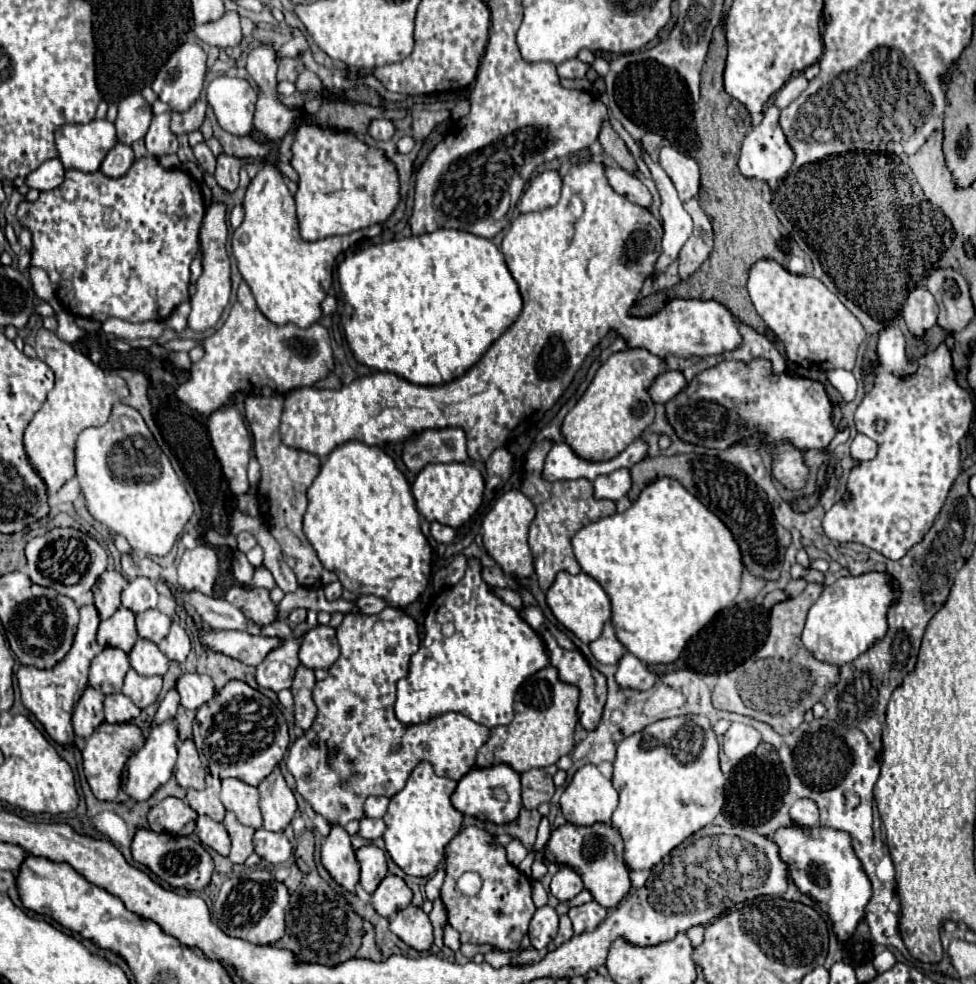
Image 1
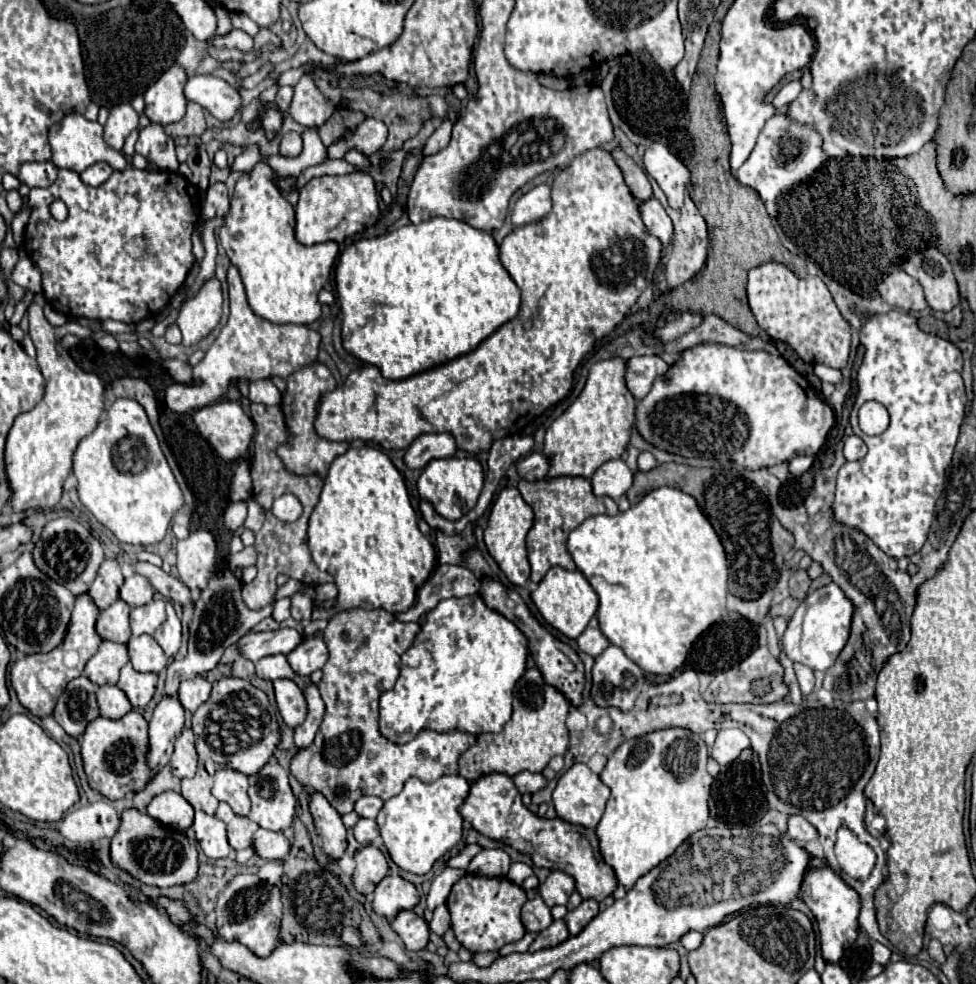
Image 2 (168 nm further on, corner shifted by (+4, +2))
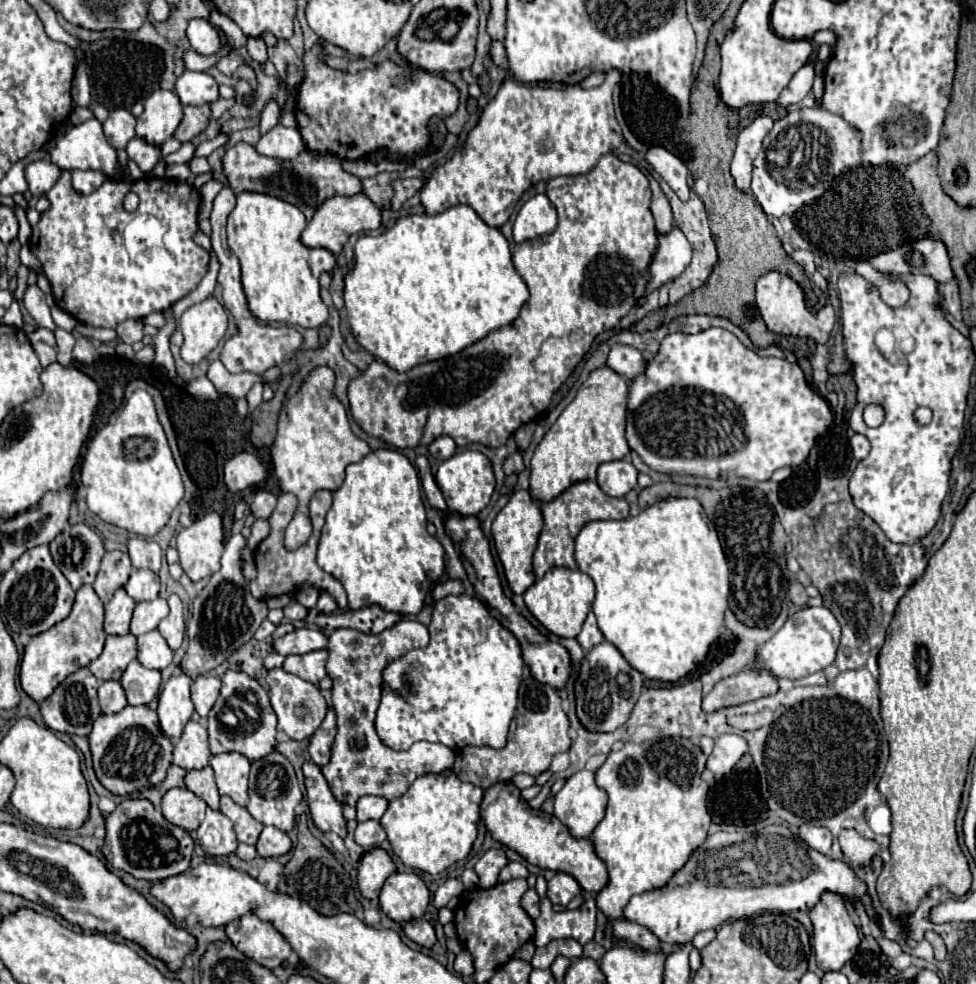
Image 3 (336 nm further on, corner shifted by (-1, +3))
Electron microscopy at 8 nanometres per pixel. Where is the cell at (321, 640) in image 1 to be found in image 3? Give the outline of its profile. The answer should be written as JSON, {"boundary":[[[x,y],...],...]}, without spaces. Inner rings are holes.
{"boundary":[[[308,652],[302,656],[286,656],[282,668],[312,684],[318,684],[326,676],[326,660],[328,652]]]}

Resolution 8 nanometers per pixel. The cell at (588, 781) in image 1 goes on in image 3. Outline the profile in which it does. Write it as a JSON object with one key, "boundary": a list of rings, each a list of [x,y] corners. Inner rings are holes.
{"boundary":[[[580,770],[554,796],[554,816],[574,838],[590,838],[604,816],[606,800],[606,792],[594,782],[594,772]]]}

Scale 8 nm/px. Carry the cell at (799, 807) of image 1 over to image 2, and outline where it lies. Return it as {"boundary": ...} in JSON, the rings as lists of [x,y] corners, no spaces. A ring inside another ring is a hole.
{"boundary":[[[789,815],[789,819],[787,819],[787,835],[793,841],[797,841],[799,845],[805,845],[805,843],[817,839],[815,827],[803,815]]]}

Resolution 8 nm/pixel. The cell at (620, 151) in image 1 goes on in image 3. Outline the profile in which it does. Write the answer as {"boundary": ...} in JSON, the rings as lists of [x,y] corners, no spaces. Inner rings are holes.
{"boundary":[[[650,180],[650,186],[652,186],[652,192],[654,192],[652,214],[654,214],[654,220],[656,220],[656,230],[658,230],[658,234],[668,234],[672,230],[672,224],[674,224],[670,204],[668,204],[668,200],[666,200],[666,196],[664,196],[664,192],[658,186],[656,180]]]}

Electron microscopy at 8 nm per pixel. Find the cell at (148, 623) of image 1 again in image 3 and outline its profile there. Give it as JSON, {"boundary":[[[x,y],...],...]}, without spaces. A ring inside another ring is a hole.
{"boundary":[[[156,598],[150,602],[138,602],[132,614],[130,622],[130,632],[134,636],[140,636],[144,632],[150,632],[158,626],[158,622],[166,616],[168,612],[168,602],[164,598]]]}

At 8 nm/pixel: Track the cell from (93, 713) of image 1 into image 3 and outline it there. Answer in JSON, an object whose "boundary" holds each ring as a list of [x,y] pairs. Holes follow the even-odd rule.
{"boundary":[[[80,668],[78,672],[70,674],[46,700],[40,702],[40,714],[42,722],[56,732],[66,732],[66,734],[78,734],[78,736],[88,736],[92,732],[94,720],[102,714],[98,706],[98,690],[100,682],[94,678],[94,674],[88,668]]]}

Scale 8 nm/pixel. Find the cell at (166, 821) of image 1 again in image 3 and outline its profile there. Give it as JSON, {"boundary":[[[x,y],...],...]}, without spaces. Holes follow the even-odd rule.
{"boundary":[[[172,788],[162,798],[162,814],[170,824],[184,830],[196,830],[202,822],[206,804],[188,788]]]}

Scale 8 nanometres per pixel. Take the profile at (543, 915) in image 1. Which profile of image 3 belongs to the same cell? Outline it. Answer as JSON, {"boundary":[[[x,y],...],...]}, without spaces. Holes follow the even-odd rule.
{"boundary":[[[528,888],[524,894],[522,894],[522,900],[520,900],[520,906],[528,912],[528,916],[532,920],[536,920],[540,916],[540,906],[538,906],[538,894],[534,888]]]}

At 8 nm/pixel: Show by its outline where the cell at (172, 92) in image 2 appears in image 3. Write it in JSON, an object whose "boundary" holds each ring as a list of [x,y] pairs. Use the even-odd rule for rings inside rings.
{"boundary":[[[158,90],[144,100],[144,112],[138,118],[136,136],[152,146],[162,146],[172,138],[182,120],[182,104],[174,92]]]}

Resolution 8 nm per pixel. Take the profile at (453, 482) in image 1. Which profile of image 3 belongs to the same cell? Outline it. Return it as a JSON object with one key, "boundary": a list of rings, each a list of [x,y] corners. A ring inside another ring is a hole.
{"boundary":[[[460,450],[452,458],[444,460],[436,472],[436,482],[446,498],[448,508],[464,516],[478,514],[490,502],[496,484],[490,460],[478,450]]]}

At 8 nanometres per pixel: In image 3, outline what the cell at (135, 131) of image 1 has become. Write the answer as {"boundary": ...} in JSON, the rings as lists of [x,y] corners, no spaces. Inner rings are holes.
{"boundary":[[[118,108],[118,110],[112,110],[110,116],[104,120],[104,134],[106,134],[106,140],[116,148],[126,148],[126,144],[136,136],[134,128],[136,128],[136,118],[124,110],[124,108]]]}

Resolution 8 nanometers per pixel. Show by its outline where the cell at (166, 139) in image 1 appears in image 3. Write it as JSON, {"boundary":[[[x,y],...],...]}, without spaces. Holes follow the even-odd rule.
{"boundary":[[[140,138],[130,140],[126,146],[126,152],[128,152],[128,158],[134,160],[142,172],[150,172],[154,168],[156,160],[160,158],[160,148],[150,146]]]}

